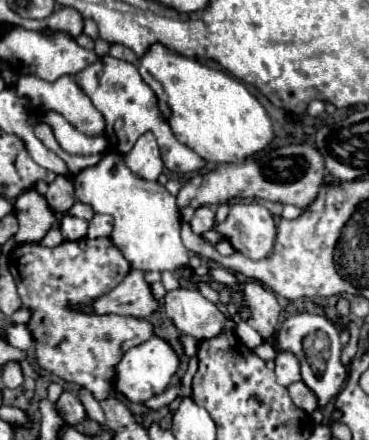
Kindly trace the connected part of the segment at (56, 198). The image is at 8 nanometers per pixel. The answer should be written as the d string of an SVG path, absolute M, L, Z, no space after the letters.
M57 175L53 183L49 183L49 189L45 193L47 203L57 213L67 213L71 205L75 203L73 195L73 179L71 175Z

